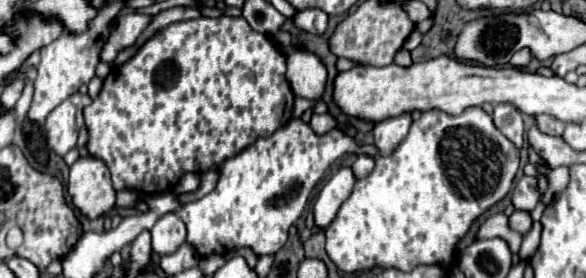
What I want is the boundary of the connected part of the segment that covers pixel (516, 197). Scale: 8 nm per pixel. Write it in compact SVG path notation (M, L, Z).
M523 175L521 179L517 179L513 193L511 193L511 203L515 209L523 209L523 211L533 211L535 205L539 203L541 191L539 191L539 183L537 177L527 177Z

